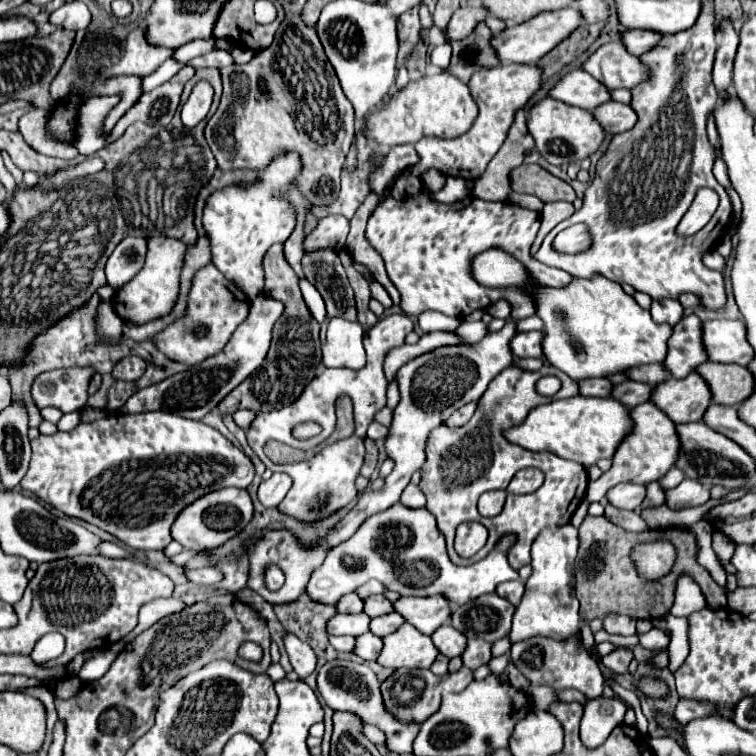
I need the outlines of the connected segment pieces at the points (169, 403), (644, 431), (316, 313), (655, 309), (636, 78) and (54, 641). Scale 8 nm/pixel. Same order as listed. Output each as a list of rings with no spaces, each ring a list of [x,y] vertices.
[[[256,298],[250,304],[250,314],[248,318],[236,328],[234,336],[228,340],[226,350],[218,352],[212,358],[206,358],[202,364],[192,366],[184,372],[178,372],[158,384],[152,384],[148,388],[138,390],[128,398],[128,402],[120,408],[122,414],[140,414],[148,410],[164,410],[182,418],[192,418],[192,420],[202,420],[208,412],[212,412],[218,402],[232,392],[248,374],[252,374],[262,362],[270,346],[270,332],[278,316],[282,314],[282,304],[272,298]]]
[[[652,402],[634,406],[634,410],[630,410],[630,420],[632,420],[632,430],[620,442],[620,446],[612,458],[612,468],[606,474],[602,474],[598,482],[588,484],[588,492],[586,492],[588,502],[602,502],[604,494],[620,482],[648,484],[648,482],[660,480],[674,466],[674,462],[678,458],[678,450],[680,450],[674,422],[662,410],[654,408]]]
[[[306,278],[300,280],[300,290],[302,290],[304,302],[306,302],[310,314],[314,316],[314,320],[324,322],[324,320],[326,320],[326,308],[324,308],[324,300],[322,300],[320,292],[318,292]]]
[[[670,298],[652,300],[650,314],[654,316],[654,322],[668,322],[670,326],[674,326],[682,318],[682,306],[678,304],[678,300],[670,300]]]
[[[622,42],[602,44],[582,62],[582,70],[590,72],[590,76],[596,80],[602,80],[602,84],[606,84],[610,90],[632,88],[648,76],[648,70],[638,62],[636,56],[626,52]]]
[[[46,634],[42,636],[42,640],[36,642],[34,646],[34,662],[40,664],[40,662],[46,662],[46,660],[52,660],[52,658],[58,658],[60,654],[64,652],[64,640],[62,640],[62,634]]]

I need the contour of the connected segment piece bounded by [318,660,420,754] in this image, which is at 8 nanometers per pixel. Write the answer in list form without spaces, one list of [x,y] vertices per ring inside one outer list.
[[[350,660],[326,662],[318,674],[318,692],[324,698],[326,706],[330,706],[332,710],[350,712],[350,714],[358,716],[364,724],[372,724],[372,726],[380,728],[386,734],[386,748],[390,752],[396,752],[396,754],[412,752],[412,742],[414,742],[420,726],[402,724],[400,720],[394,720],[394,716],[390,716],[390,712],[386,712],[386,706],[382,704],[382,694],[380,694],[380,682],[366,664],[358,664],[358,662],[350,662]]]

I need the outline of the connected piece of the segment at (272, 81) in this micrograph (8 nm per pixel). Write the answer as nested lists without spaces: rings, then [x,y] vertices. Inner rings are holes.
[[[290,16],[286,26],[278,30],[274,42],[266,50],[254,54],[248,64],[228,66],[220,70],[220,74],[224,82],[222,102],[218,106],[218,112],[206,126],[206,142],[212,148],[218,166],[222,170],[258,170],[264,168],[272,160],[272,156],[294,150],[302,156],[304,164],[296,186],[312,204],[332,204],[338,198],[340,170],[354,138],[354,108],[350,100],[346,100],[336,72],[324,56],[324,48],[316,36],[316,30],[306,26],[302,18]]]

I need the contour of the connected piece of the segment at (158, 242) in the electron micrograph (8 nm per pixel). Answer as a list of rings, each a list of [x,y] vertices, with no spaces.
[[[168,236],[148,238],[148,252],[146,252],[144,268],[128,284],[124,284],[112,300],[114,310],[118,312],[122,320],[128,320],[132,324],[144,324],[172,310],[178,298],[178,276],[182,268],[184,250],[186,250],[186,244],[176,238],[168,238]]]

